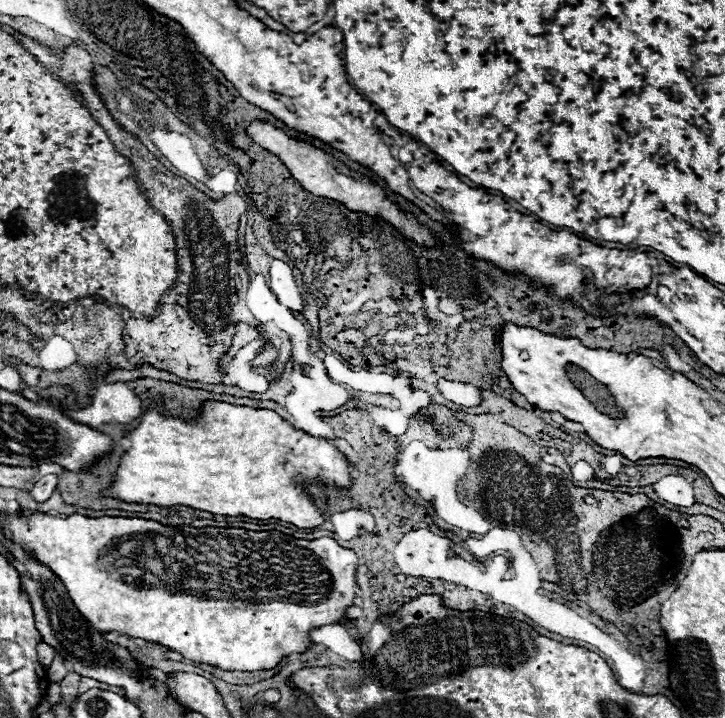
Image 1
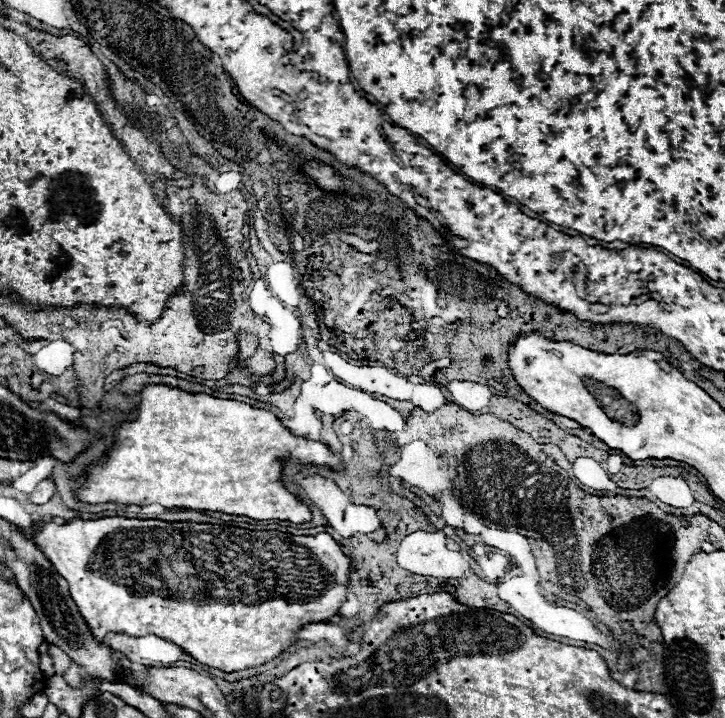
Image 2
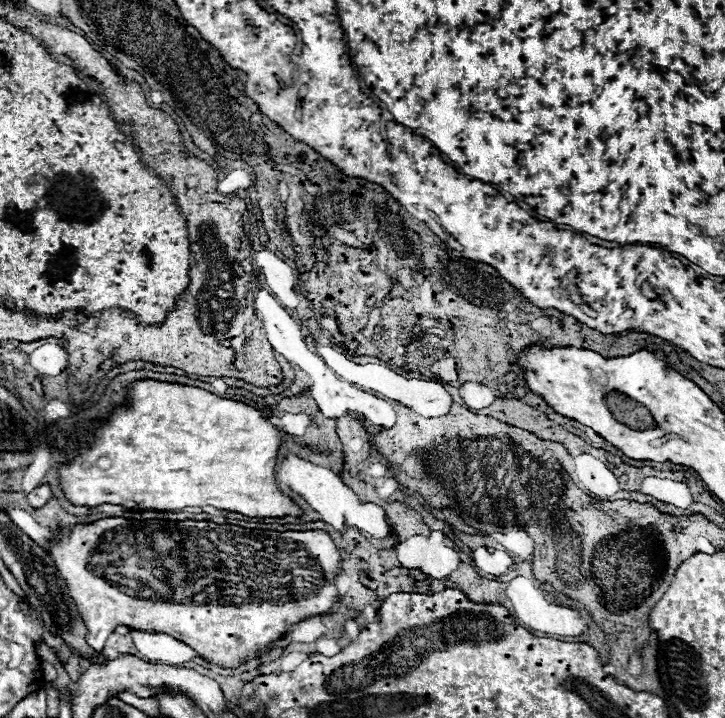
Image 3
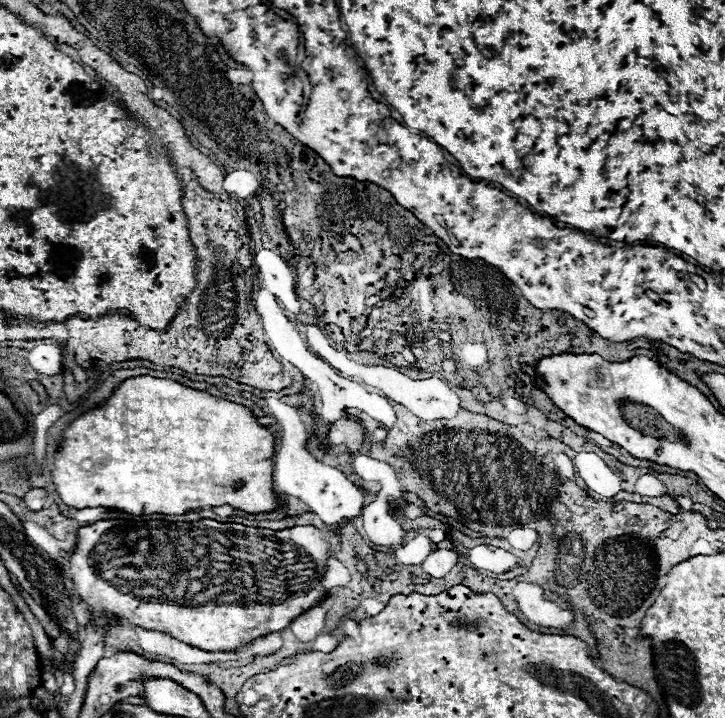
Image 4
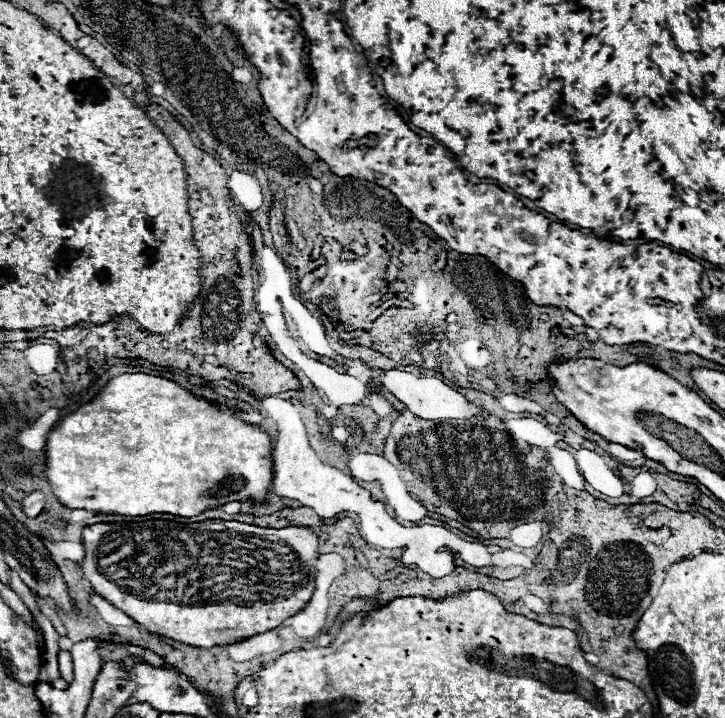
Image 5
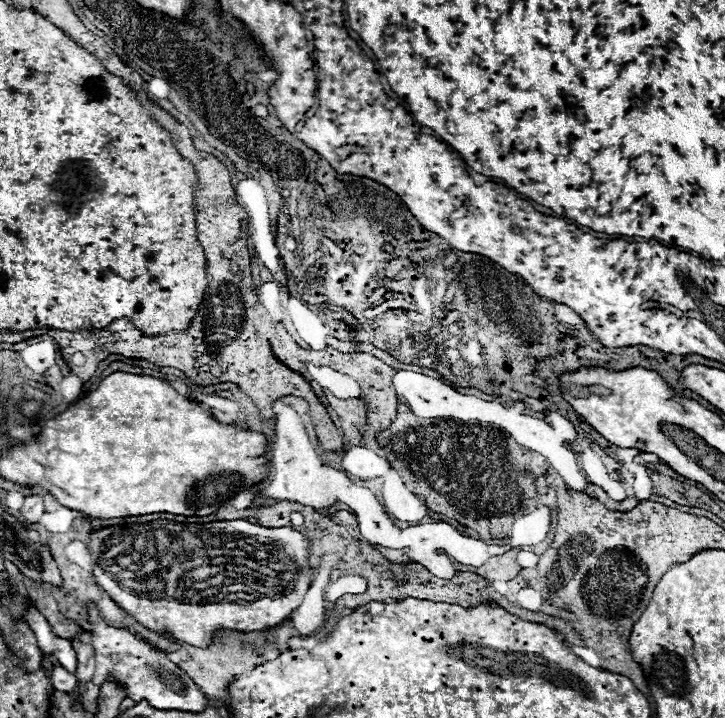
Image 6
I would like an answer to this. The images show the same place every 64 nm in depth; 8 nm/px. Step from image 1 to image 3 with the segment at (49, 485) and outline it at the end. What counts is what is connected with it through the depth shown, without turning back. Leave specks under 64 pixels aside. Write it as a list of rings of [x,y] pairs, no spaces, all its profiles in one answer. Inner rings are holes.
[[[42,484],[42,486],[38,486],[36,490],[32,490],[32,492],[28,494],[28,504],[30,504],[32,508],[40,508],[40,506],[44,506],[50,498],[52,498],[52,488],[50,488],[48,484]]]

